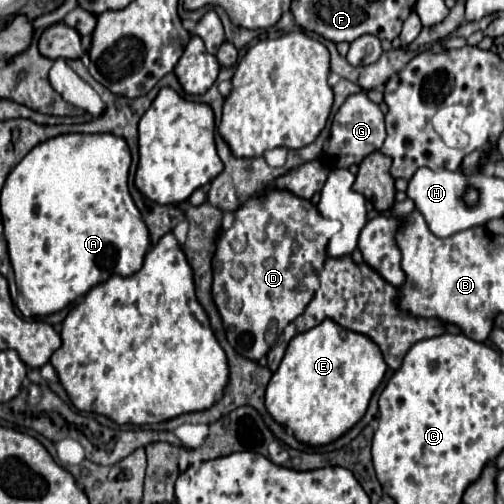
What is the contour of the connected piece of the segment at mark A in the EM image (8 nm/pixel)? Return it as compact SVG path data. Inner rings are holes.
M71 133L57 135L33 147L9 173L1 191L1 215L9 260L19 289L15 304L23 317L57 313L111 275L133 275L141 269L149 249L149 231L127 189L129 165L131 153L125 139L111 133Z

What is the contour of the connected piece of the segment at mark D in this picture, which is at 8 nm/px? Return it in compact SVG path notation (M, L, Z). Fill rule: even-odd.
M287 191L259 193L235 211L233 225L223 229L217 237L217 251L213 257L213 299L221 313L227 339L239 355L251 361L263 359L287 323L305 311L317 289L319 269L327 259L327 241L337 229L341 229L339 221L321 217L311 201L303 201Z

